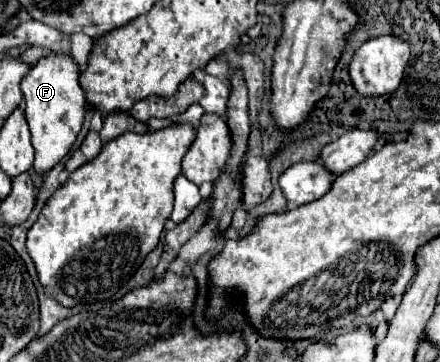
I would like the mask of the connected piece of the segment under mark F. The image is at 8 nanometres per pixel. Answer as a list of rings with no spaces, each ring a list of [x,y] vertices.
[[[53,52],[37,60],[21,82],[25,98],[25,118],[31,130],[31,144],[35,148],[35,172],[51,170],[73,146],[85,116],[85,94],[79,86],[79,66],[65,52]]]

